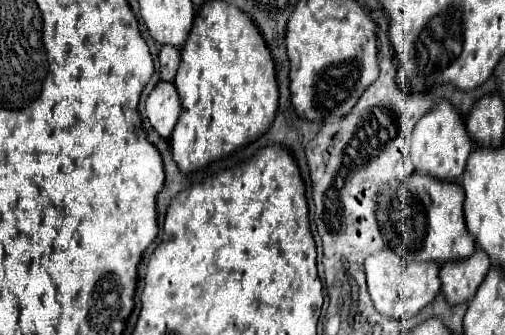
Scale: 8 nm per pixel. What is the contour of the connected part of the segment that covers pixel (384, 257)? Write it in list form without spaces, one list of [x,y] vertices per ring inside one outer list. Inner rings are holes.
[[[391,249],[373,253],[371,257],[365,259],[365,275],[367,275],[367,287],[375,309],[381,315],[387,315],[393,319],[411,319],[425,305],[429,305],[439,293],[441,289],[439,267],[441,265],[433,261],[425,261],[425,263],[401,261],[401,257]]]

